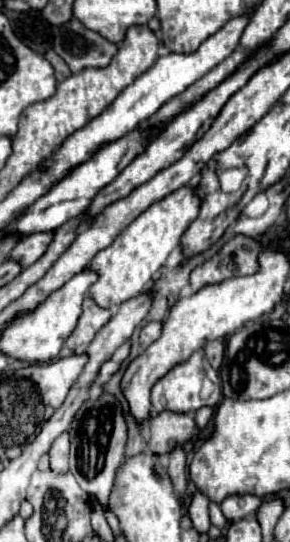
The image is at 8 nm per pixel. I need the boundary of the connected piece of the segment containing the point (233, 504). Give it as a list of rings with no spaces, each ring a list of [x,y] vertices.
[[[245,494],[245,496],[229,496],[221,502],[221,512],[229,522],[237,522],[245,516],[253,516],[259,508],[261,500],[257,496]]]

